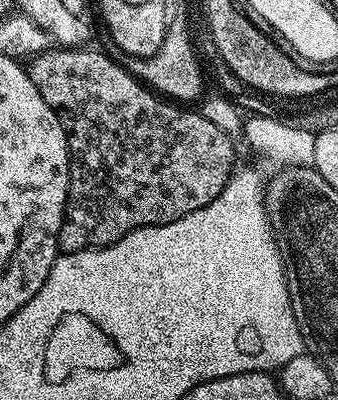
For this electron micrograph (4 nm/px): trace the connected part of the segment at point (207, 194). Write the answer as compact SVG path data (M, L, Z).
M48 49L41 52L40 55L34 56L26 64L27 76L33 81L33 85L37 85L37 89L41 93L41 97L45 97L45 101L49 105L49 109L59 112L59 120L61 125L65 129L67 134L67 148L71 151L71 188L67 194L67 214L59 230L59 249L60 252L66 253L68 251L90 251L93 247L108 247L110 243L115 243L121 237L125 237L129 232L136 231L138 227L156 227L162 223L168 223L169 221L177 221L181 217L185 217L185 213L193 213L193 209L201 209L205 205L209 205L213 200L221 193L221 189L225 189L225 185L231 180L233 172L236 170L237 164L235 164L235 146L236 144L225 133L221 133L221 129L217 129L217 125L213 125L213 121L209 121L198 110L187 111L191 109L184 109L182 106L176 105L174 102L168 101L166 98L160 97L156 92L148 89L140 80L136 79L131 72L125 70L122 62L110 59L107 55L102 55L99 51L83 51L87 49Z

